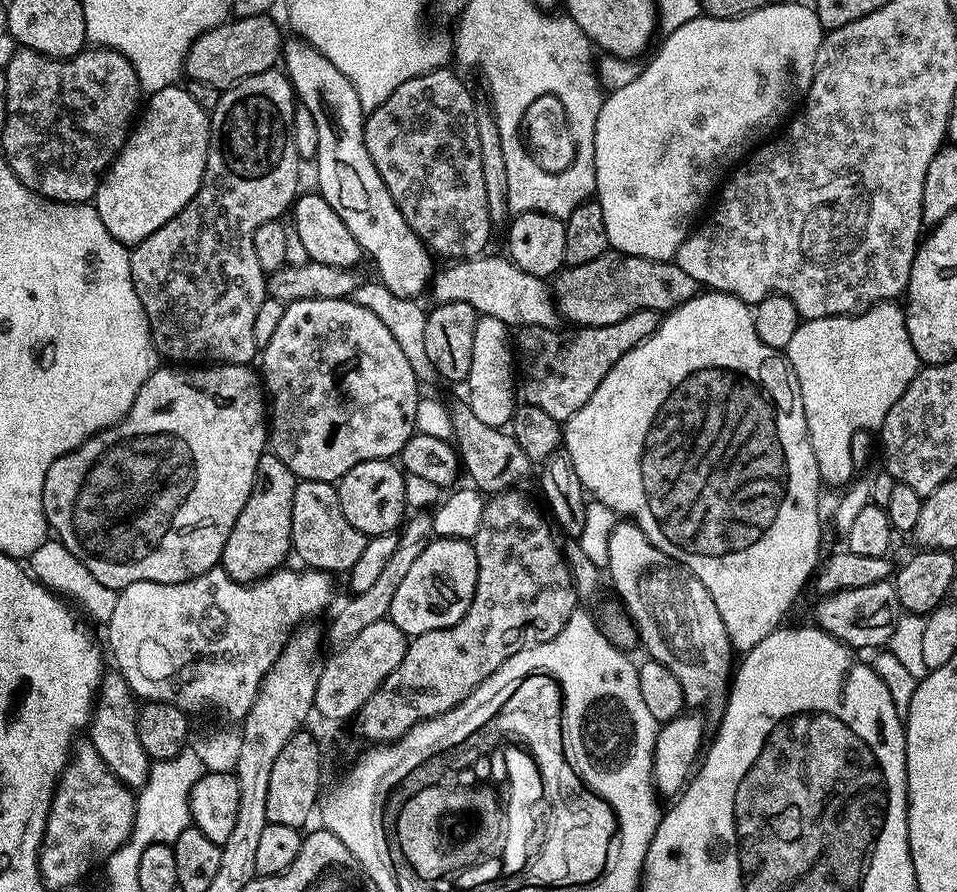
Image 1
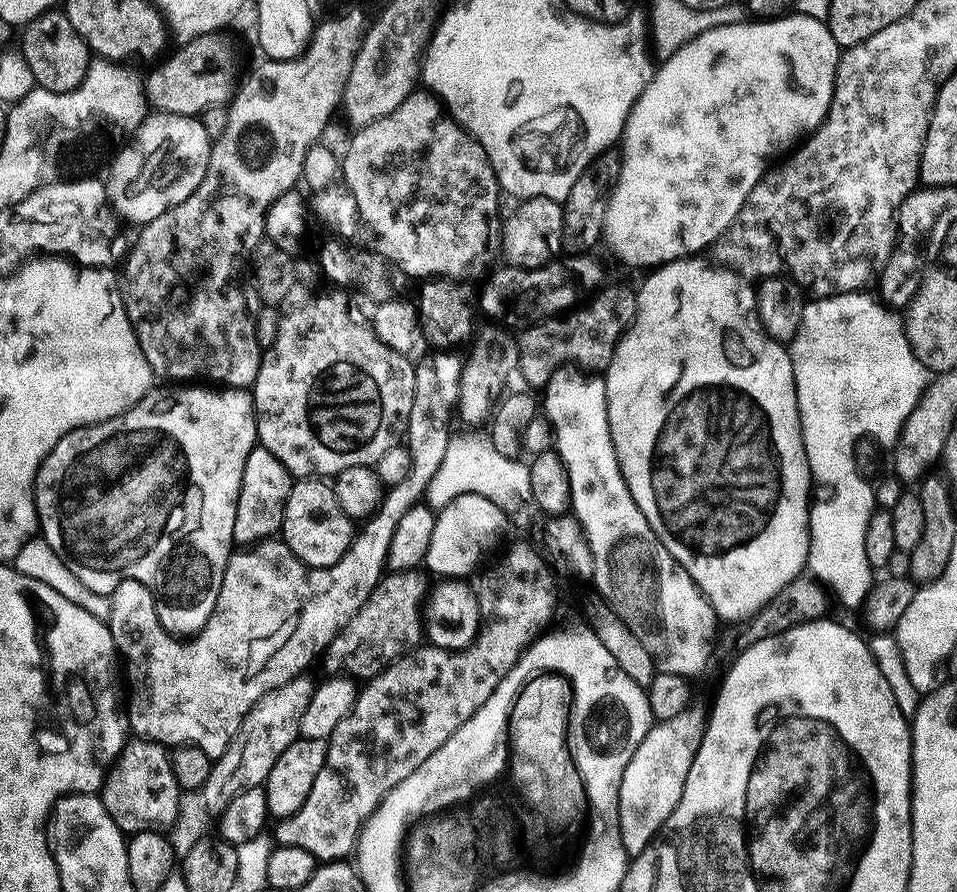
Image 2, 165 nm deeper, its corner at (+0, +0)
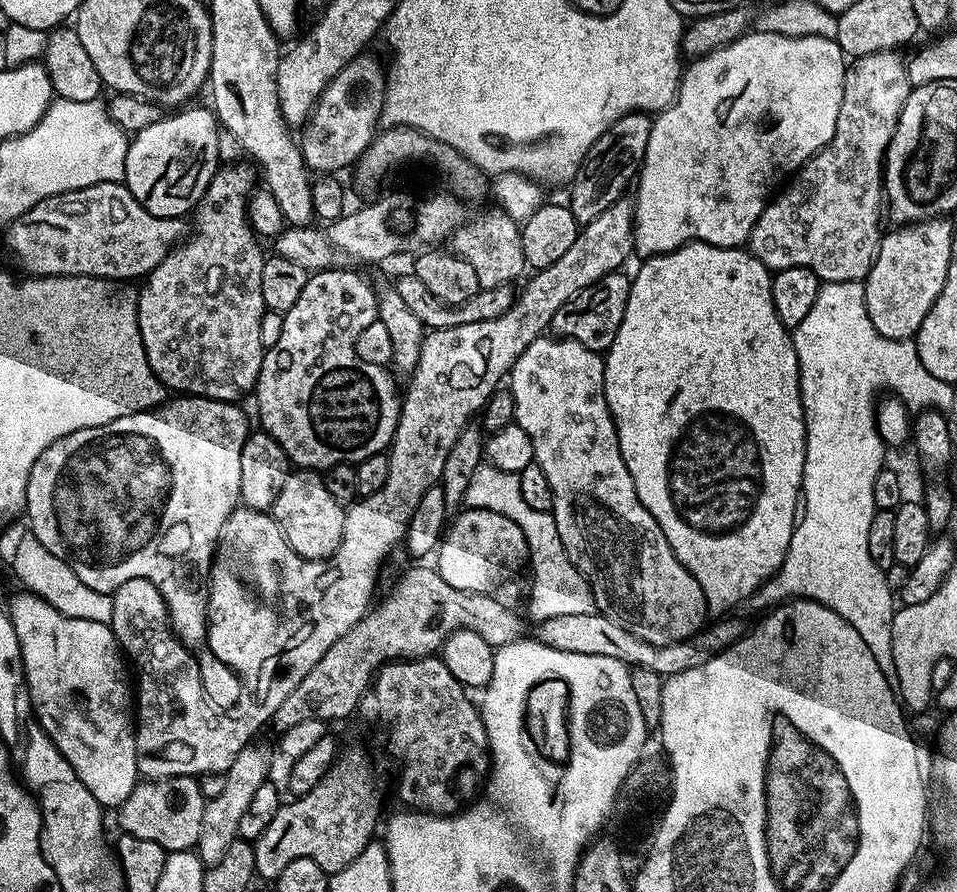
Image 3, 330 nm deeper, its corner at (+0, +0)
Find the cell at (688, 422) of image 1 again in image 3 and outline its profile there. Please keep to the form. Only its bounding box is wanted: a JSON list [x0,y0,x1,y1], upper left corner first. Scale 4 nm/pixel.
[604,242,805,614]

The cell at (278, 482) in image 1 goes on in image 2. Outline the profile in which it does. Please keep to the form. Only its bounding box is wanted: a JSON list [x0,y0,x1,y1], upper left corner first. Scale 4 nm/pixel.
[234,446,294,546]

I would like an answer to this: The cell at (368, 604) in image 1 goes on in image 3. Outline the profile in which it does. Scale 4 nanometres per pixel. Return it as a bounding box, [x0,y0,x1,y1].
[195,742,274,866]

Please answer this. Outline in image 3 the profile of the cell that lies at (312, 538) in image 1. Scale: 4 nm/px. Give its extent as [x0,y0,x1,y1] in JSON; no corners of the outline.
[270,470,345,560]

